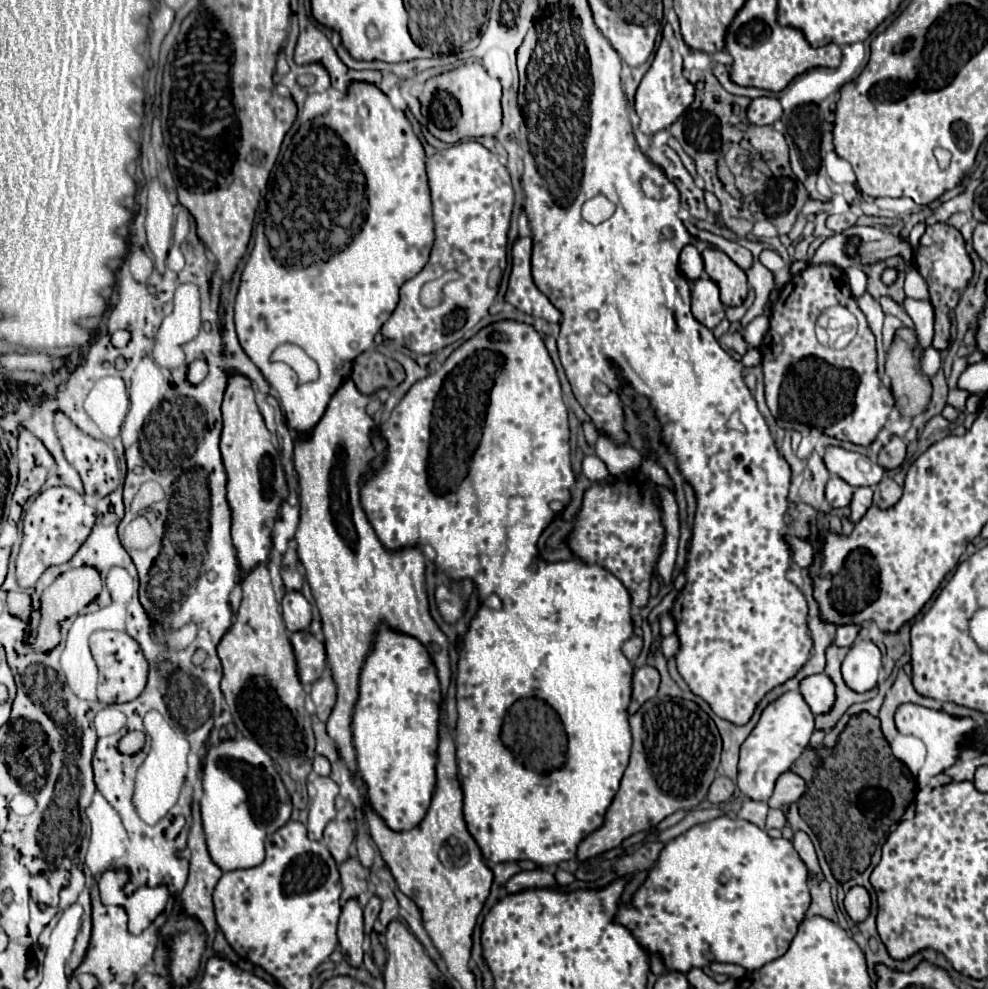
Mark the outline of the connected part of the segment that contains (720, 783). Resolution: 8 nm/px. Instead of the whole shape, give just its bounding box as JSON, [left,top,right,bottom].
[708,776,736,804]

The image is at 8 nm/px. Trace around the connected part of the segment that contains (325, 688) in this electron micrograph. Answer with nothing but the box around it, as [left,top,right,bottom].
[310,676,336,722]

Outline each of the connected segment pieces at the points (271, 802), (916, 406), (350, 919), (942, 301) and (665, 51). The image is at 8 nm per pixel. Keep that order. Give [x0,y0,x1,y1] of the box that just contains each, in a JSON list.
[[200,738,292,872],[886,328,932,418],[338,900,364,966],[914,224,972,350],[634,24,694,136]]

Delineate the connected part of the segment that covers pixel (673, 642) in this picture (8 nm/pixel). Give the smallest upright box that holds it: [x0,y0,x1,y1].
[660,634,678,658]

